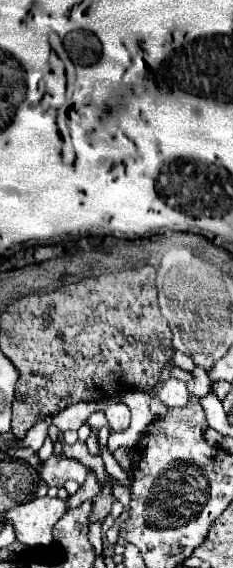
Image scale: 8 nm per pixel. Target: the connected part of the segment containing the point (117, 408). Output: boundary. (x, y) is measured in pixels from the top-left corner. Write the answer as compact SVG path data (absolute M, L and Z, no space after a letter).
M109 403L105 407L105 417L113 431L125 431L129 427L129 409L123 403Z

